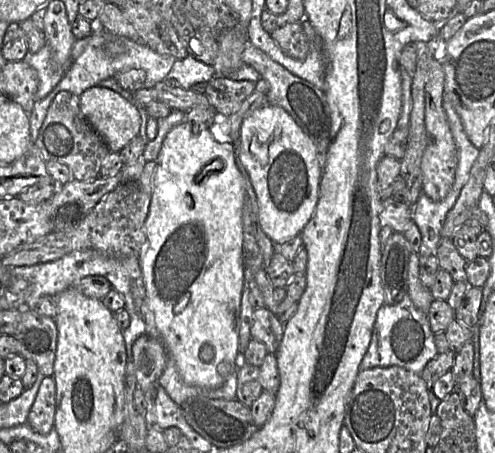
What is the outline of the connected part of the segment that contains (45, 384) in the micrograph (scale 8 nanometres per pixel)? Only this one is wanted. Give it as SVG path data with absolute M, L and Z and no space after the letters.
M45 377L28 414L27 424L37 433L46 435L54 427L56 384L53 377Z

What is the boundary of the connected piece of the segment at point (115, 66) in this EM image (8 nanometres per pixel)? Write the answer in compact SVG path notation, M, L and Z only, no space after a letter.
M97 19L91 22L93 22L94 33L90 35L90 41L82 54L73 61L71 67L64 74L57 86L45 98L35 102L35 108L29 115L32 144L36 144L48 109L60 91L68 91L80 97L85 90L97 86L100 81L109 77L115 77L120 72L132 68L145 71L146 79L143 88L154 88L157 83L165 80L176 61L172 55L159 54L143 43L134 42L106 30Z

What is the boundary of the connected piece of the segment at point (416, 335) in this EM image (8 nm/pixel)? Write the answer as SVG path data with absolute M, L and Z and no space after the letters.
M407 294L400 302L382 305L377 311L372 338L361 364L361 370L400 366L421 374L426 364L438 354L427 316L418 310Z

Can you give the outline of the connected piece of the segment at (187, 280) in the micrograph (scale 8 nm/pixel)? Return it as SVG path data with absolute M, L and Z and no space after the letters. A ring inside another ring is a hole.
M186 121L176 125L168 132L155 163L156 169L154 174L153 190L148 215L144 224L145 242L142 246L139 258L148 305L154 315L156 326L166 343L166 351L170 352L174 357L177 369L183 381L189 385L197 386L202 389L216 389L220 387L232 373L238 371L238 363L240 362L238 359L238 348L241 297L244 288L242 248L243 207L246 203L245 180L235 164L233 142L220 143L213 137L209 129L194 126ZM214 159L220 159L223 163L223 168L218 172L209 172L199 182L196 182L195 177L200 174L204 167ZM182 298L187 298L188 303L181 313L176 313L174 311L174 307ZM204 345L210 345L214 351L214 357L209 362L203 361L200 357L200 351Z

